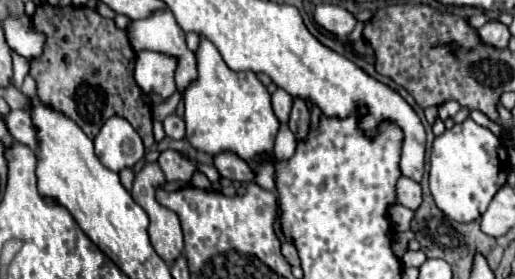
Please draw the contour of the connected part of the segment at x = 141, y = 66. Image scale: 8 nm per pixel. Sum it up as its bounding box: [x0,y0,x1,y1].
[134,50,176,100]

